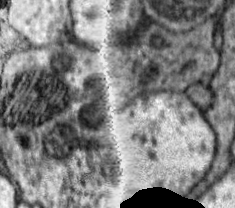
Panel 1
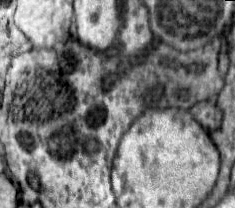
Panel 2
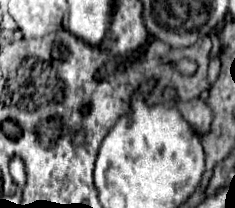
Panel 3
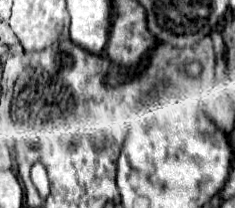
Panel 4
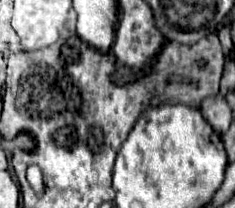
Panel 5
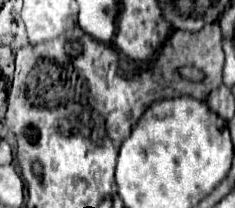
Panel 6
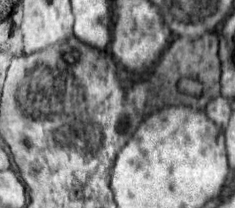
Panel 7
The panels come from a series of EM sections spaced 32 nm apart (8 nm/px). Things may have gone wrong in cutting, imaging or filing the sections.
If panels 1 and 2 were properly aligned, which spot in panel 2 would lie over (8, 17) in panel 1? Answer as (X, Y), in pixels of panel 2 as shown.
(14, 17)

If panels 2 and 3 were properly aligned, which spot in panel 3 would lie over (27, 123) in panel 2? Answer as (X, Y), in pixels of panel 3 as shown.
(14, 112)

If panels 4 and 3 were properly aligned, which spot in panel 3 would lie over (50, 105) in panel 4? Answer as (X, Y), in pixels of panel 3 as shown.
(44, 92)

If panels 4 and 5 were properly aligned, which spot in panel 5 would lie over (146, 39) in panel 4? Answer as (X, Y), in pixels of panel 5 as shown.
(152, 39)

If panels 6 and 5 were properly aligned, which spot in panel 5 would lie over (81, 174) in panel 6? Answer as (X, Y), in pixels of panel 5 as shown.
(79, 181)

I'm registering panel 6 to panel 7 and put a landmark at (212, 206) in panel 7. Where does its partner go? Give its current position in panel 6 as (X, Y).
(219, 194)

